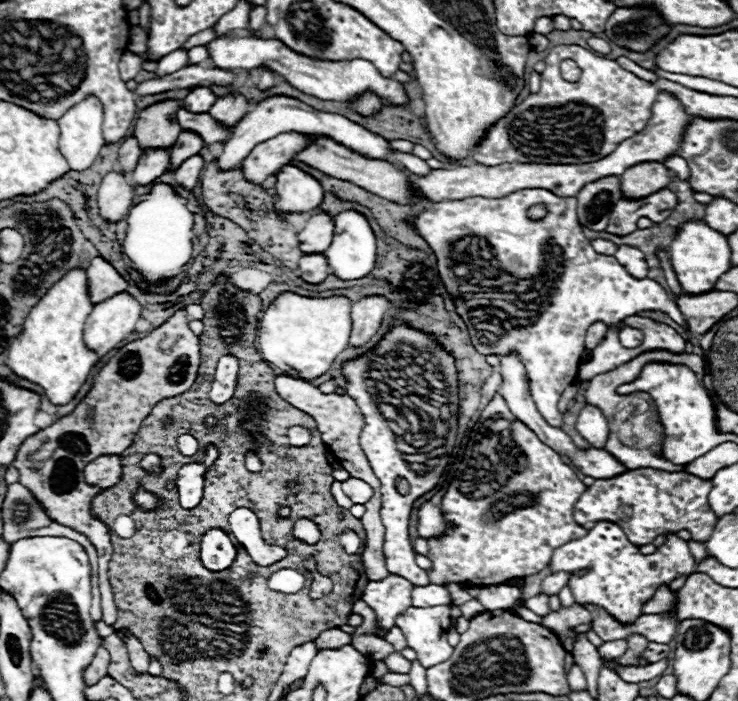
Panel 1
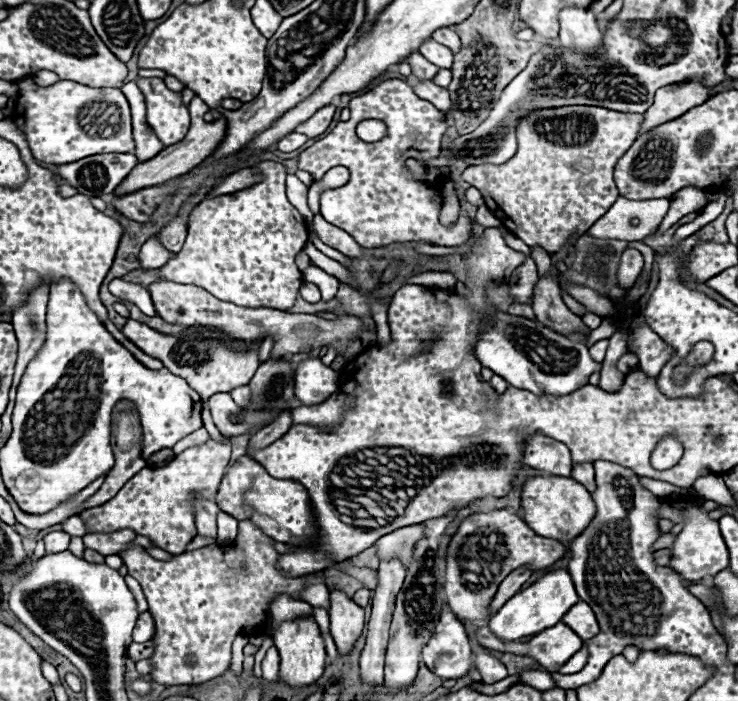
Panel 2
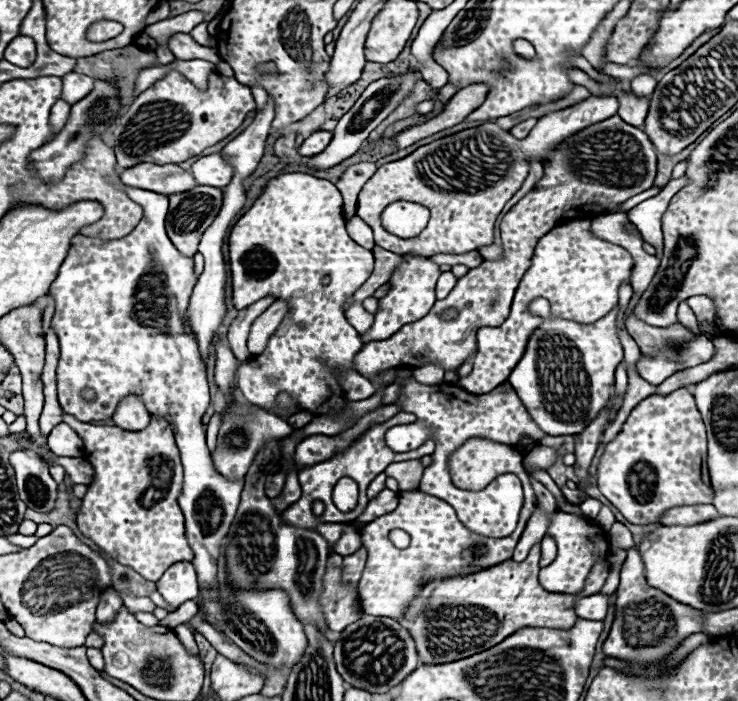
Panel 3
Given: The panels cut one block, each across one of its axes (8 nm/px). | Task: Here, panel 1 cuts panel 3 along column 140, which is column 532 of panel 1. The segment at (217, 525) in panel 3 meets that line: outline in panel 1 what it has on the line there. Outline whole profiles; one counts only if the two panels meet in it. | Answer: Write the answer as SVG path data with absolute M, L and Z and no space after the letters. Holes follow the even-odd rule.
M520 190L516 194L508 194L504 198L466 198L466 200L446 200L446 202L438 202L434 204L434 208L426 210L424 214L420 214L416 220L414 220L414 226L418 230L418 234L430 244L430 248L434 250L436 254L436 260L438 260L438 270L440 270L440 276L442 276L442 282L446 286L446 290L452 294L454 298L454 304L456 304L456 312L460 314L460 318L464 320L464 324L468 326L468 332L470 332L470 340L474 344L474 348L480 352L480 354L498 354L498 356L504 356L508 352L518 352L518 356L522 358L524 362L524 368L526 368L526 376L528 376L528 384L530 384L530 396L540 412L540 416L550 424L550 426L562 426L562 414L558 412L558 400L564 392L564 388L574 382L574 378L578 376L578 366L580 366L580 360L582 360L582 352L584 352L584 336L586 336L586 330L592 322L596 320L602 320L604 324L612 324L612 322L620 322L628 316L634 316L642 310L660 310L664 314L668 314L674 322L678 322L680 326L684 326L684 318L676 306L676 302L670 298L670 294L654 280L650 278L634 278L630 276L618 262L614 256L604 256L604 254L598 254L594 252L594 248L590 246L590 240L584 238L582 234L582 228L578 224L578 218L576 218L576 198L556 198L556 194L548 194L548 190ZM534 204L544 204L548 214L542 218L542 220L530 220L528 218L528 208L534 206Z

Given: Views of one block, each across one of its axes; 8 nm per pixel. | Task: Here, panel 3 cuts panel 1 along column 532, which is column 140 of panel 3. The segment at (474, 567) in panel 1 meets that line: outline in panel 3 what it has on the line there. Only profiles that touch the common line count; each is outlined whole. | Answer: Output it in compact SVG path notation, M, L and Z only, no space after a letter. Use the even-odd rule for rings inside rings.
M64 414L64 422L78 432L84 440L84 458L94 468L94 480L82 500L76 516L76 524L84 536L94 540L102 552L106 552L116 562L130 566L146 580L158 582L164 570L176 562L188 562L194 558L184 534L184 516L178 506L178 496L182 492L182 464L174 442L172 428L166 420L152 420L142 432L126 432L118 426L96 426L90 422L80 422L70 414Z

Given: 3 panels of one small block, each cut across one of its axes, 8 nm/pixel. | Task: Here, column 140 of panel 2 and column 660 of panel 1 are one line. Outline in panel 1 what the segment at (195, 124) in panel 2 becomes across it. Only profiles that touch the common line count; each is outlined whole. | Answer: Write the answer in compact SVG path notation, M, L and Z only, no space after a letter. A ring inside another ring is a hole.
M642 162L628 168L620 180L620 188L624 190L626 198L644 198L656 190L666 188L672 180L672 172L662 162Z

